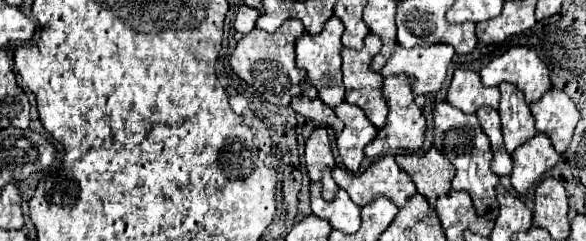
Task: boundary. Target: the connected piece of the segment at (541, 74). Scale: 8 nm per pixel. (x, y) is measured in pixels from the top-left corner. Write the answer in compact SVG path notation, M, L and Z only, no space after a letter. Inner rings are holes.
M516 45L504 55L494 57L482 67L480 77L484 85L500 85L502 81L516 85L528 103L538 101L550 89L548 67L534 49L524 45Z

